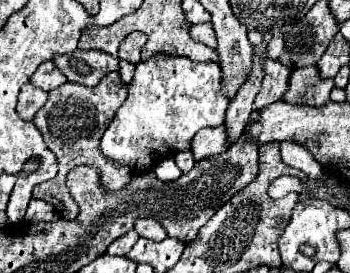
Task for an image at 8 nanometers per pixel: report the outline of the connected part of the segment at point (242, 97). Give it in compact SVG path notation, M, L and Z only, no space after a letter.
M258 54L252 56L252 70L246 78L246 82L240 86L238 94L234 96L234 100L230 102L228 110L226 110L226 128L228 128L228 140L230 144L244 132L246 120L250 116L250 112L254 110L254 98L260 90L262 84L262 58Z

